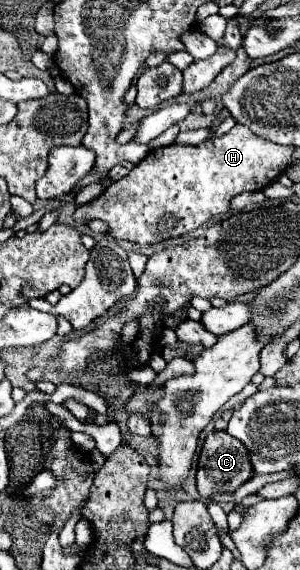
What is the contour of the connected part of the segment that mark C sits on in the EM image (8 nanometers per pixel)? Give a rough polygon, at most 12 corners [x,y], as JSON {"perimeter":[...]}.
{"perimeter":[[227,431],[207,435],[199,455],[203,499],[253,477],[247,447]]}

